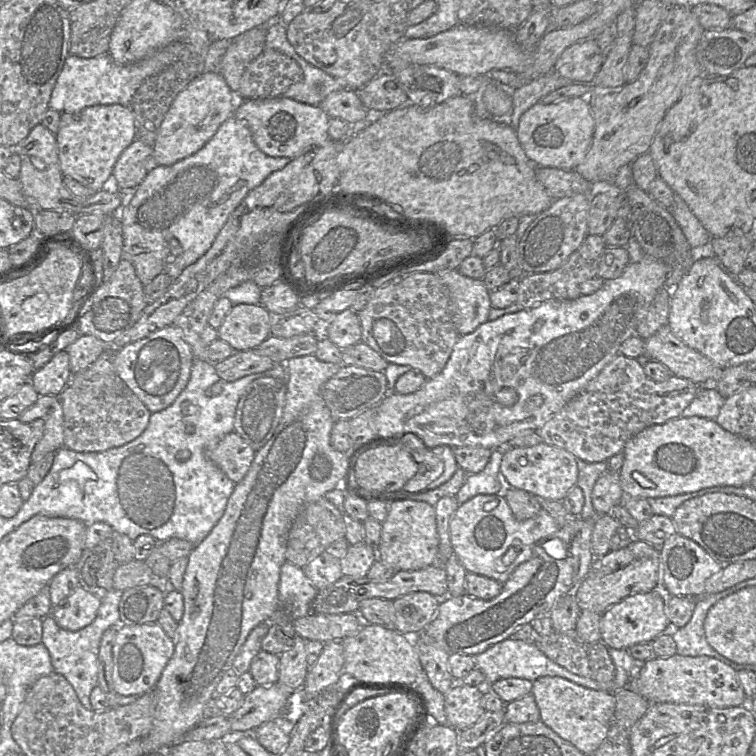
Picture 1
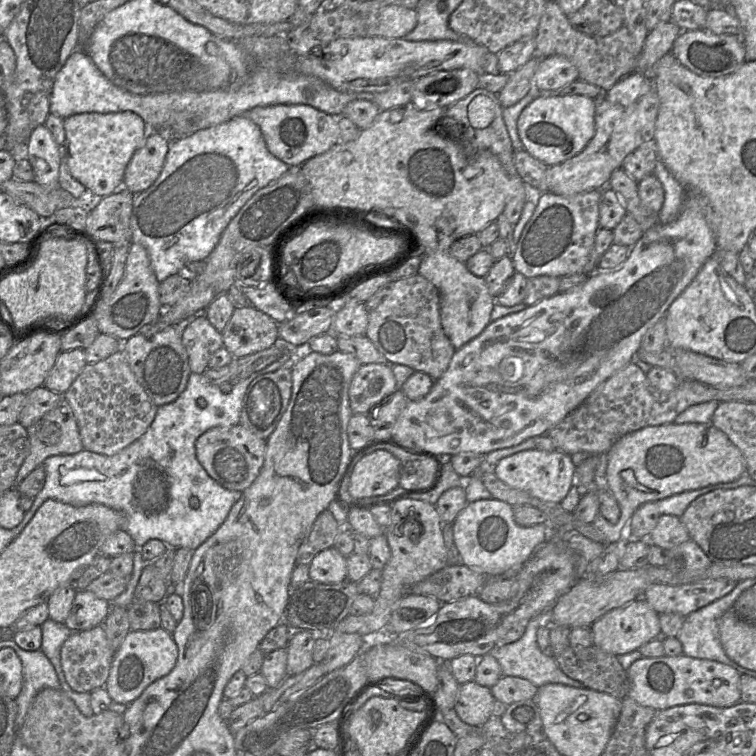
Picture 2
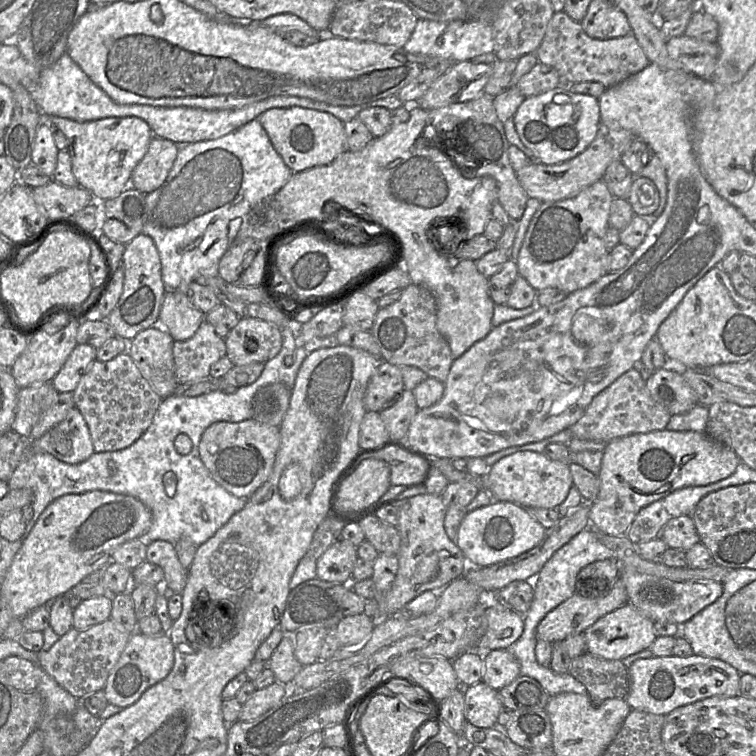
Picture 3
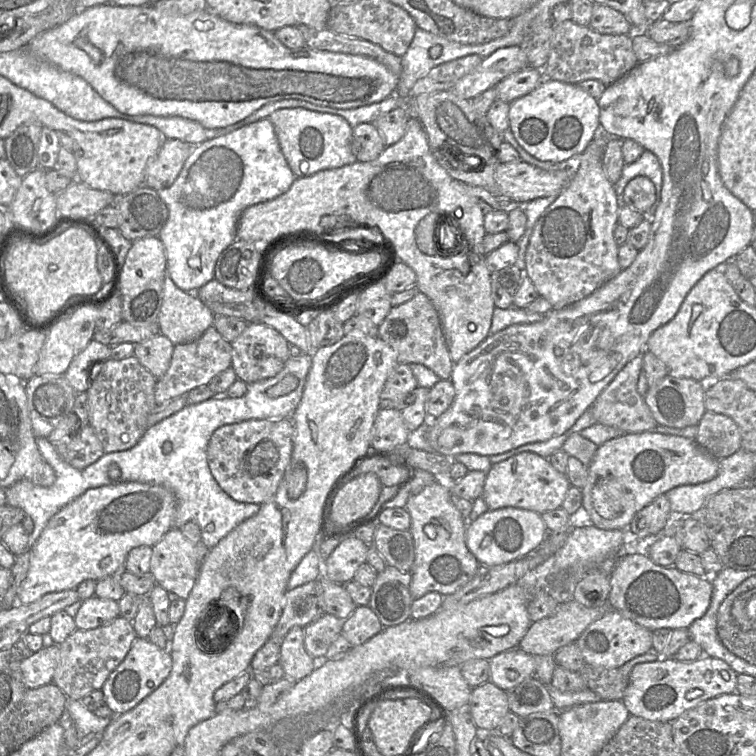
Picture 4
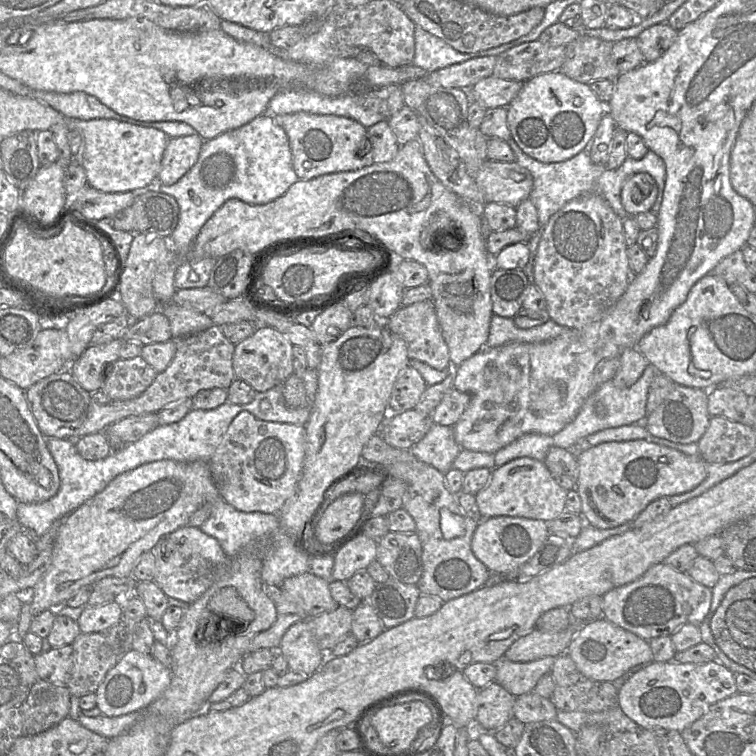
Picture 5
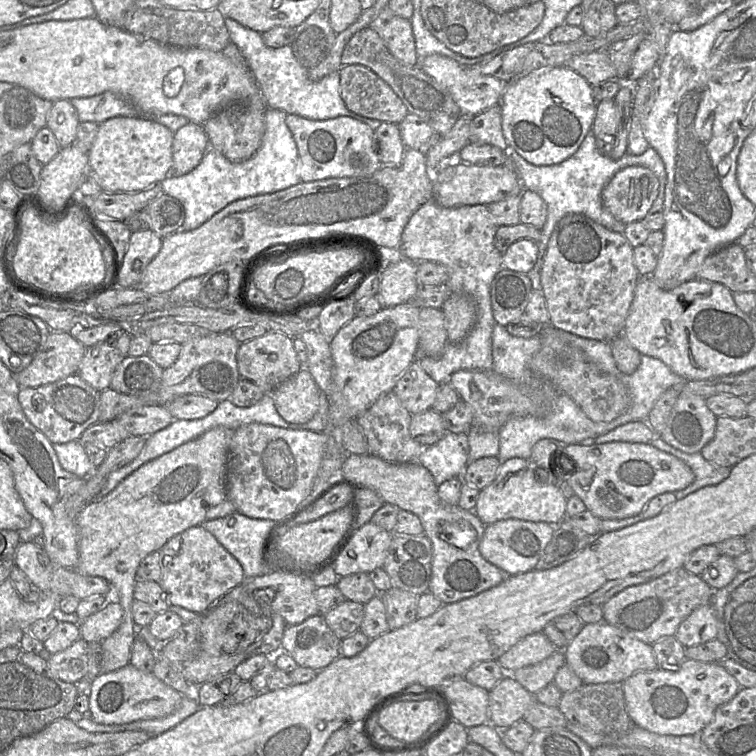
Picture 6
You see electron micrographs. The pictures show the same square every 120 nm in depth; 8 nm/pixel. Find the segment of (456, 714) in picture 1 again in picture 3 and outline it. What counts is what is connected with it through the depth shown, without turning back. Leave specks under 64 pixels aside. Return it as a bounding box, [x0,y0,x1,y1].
[463,681,503,728]

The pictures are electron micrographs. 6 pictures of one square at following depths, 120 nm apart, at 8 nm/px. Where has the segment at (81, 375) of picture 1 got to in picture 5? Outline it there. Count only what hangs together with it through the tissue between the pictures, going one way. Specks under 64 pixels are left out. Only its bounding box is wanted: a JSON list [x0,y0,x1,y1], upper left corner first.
[100,355,157,400]

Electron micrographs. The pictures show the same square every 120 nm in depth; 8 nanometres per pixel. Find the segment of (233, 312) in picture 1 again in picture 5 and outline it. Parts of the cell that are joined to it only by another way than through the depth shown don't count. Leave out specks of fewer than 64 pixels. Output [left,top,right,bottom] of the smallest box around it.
[232,327,294,392]

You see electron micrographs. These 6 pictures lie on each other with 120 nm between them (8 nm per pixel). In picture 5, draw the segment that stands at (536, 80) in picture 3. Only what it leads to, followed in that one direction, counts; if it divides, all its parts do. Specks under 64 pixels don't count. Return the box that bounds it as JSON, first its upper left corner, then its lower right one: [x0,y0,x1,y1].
[468,76,523,109]

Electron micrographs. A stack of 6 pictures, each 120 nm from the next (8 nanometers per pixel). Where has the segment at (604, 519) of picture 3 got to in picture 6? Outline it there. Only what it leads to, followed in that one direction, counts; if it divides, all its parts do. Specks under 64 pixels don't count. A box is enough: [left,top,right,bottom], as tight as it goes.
[562,442,695,519]

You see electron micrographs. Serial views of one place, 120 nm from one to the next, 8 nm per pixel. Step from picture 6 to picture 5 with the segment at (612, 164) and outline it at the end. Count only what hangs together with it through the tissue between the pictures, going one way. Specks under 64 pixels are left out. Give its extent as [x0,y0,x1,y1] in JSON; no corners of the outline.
[507,137,666,231]

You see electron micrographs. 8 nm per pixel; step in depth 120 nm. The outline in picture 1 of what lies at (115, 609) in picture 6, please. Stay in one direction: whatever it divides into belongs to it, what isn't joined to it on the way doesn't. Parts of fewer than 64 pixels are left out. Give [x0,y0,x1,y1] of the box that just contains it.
[51,586,101,631]

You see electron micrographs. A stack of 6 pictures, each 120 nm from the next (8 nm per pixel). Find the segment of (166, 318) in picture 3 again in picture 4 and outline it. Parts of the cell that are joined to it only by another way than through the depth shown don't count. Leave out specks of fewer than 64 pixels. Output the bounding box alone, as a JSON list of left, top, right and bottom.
[157,273,215,345]

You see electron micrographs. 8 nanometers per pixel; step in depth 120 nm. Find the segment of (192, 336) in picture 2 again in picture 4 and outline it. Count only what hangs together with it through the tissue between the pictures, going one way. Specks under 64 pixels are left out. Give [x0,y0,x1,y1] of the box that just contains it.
[154,326,232,404]

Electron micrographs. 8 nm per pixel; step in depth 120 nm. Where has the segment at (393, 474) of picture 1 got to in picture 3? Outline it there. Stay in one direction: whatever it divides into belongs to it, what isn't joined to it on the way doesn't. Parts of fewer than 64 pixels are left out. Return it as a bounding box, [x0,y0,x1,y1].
[335,459,391,511]

